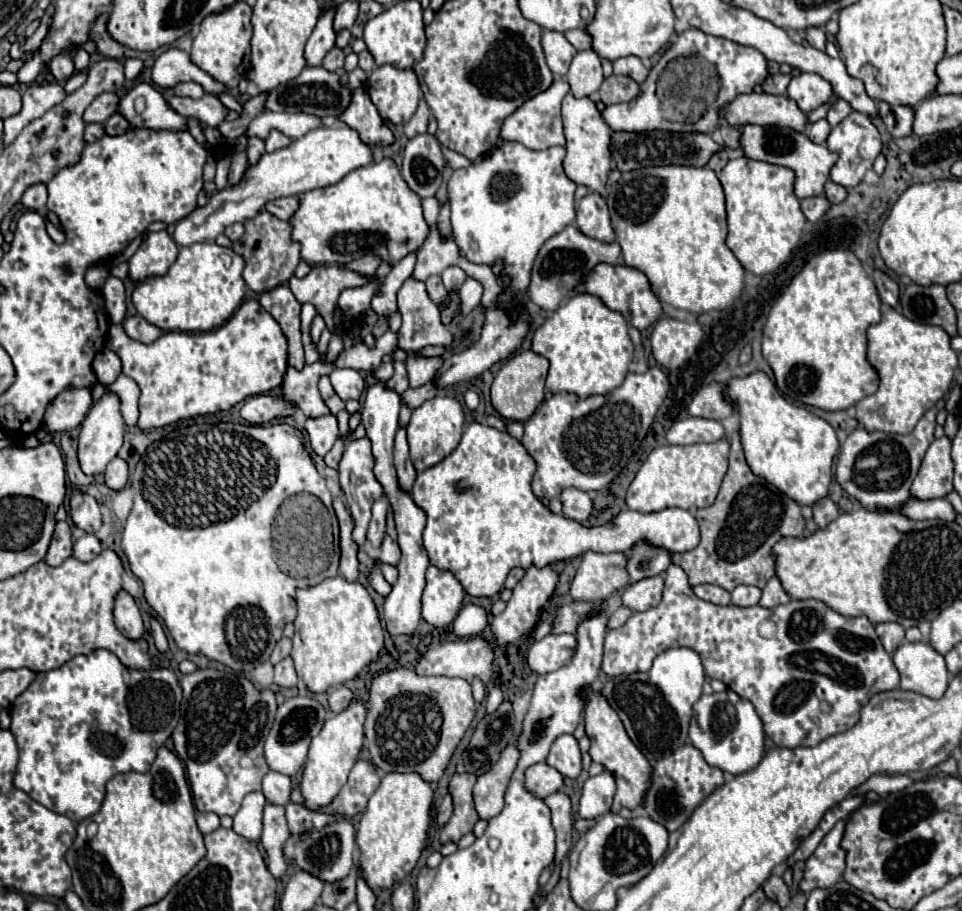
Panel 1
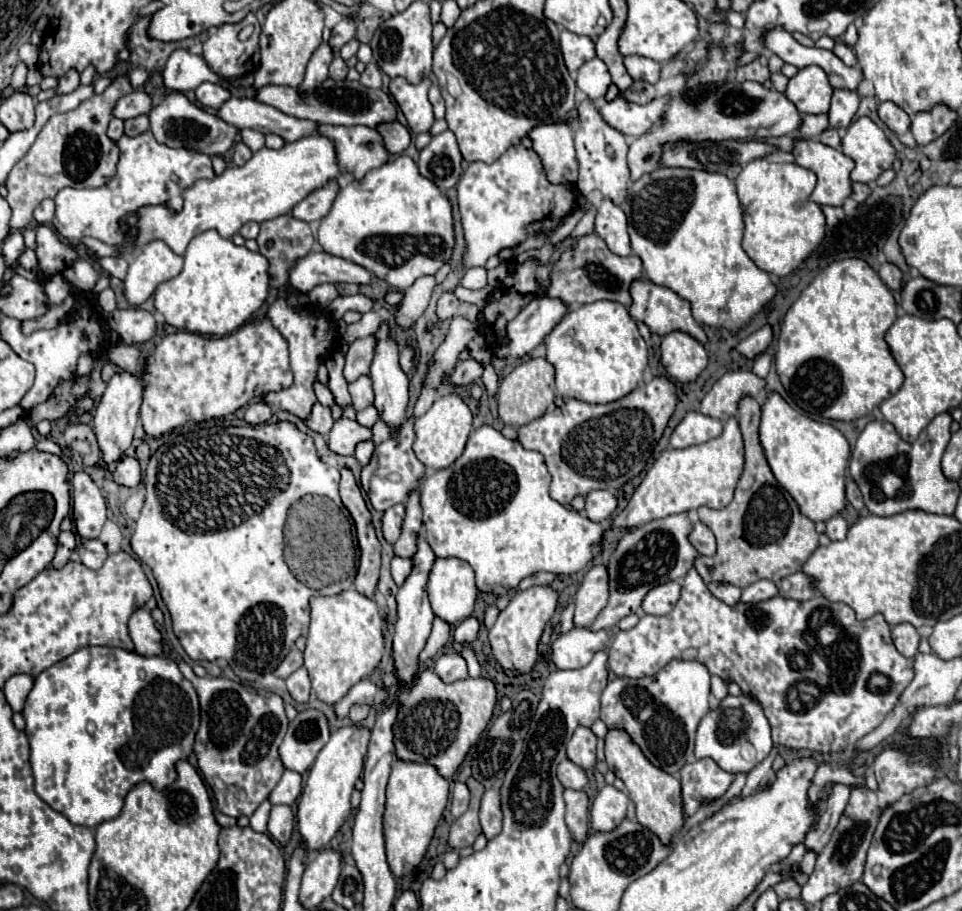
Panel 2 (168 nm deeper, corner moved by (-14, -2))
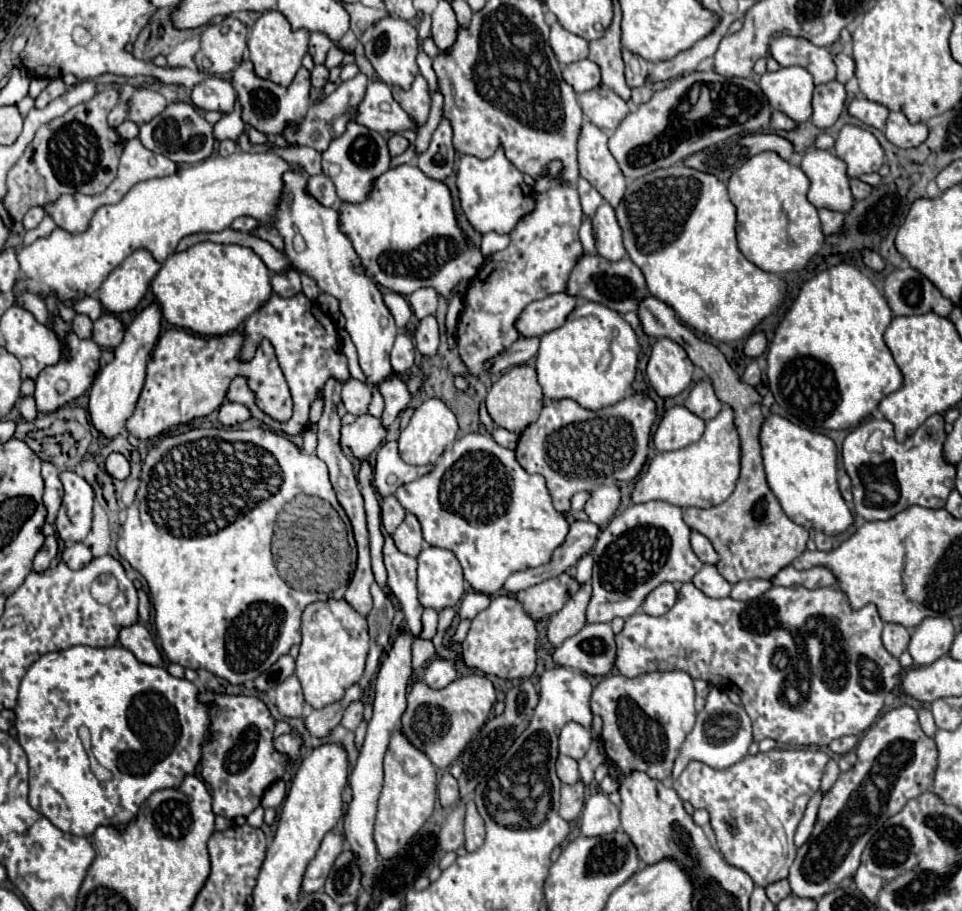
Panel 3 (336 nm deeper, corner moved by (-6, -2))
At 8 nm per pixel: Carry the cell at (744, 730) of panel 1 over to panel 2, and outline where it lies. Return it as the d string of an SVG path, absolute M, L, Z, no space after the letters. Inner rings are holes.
M727 695L717 709L709 711L701 719L695 739L695 757L697 759L711 757L721 769L729 773L749 773L757 763L763 761L771 747L773 741L769 721L759 703L755 699L749 699L747 695L741 697Z

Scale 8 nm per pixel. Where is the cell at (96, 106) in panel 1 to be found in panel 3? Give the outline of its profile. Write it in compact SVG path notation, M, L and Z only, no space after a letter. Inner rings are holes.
M135 89L135 93L129 97L127 105L129 105L127 119L141 125L141 123L151 121L155 115L159 115L163 111L163 107L167 107L167 101L157 91Z

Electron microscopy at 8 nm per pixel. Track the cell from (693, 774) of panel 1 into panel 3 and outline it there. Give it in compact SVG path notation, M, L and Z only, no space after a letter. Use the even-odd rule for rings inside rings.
M771 749L755 757L747 755L723 771L691 761L673 783L673 789L695 809L709 811L711 827L725 861L749 873L755 885L767 887L769 883L789 877L797 853L793 845L797 825L803 819L809 799L819 791L829 759L825 751Z

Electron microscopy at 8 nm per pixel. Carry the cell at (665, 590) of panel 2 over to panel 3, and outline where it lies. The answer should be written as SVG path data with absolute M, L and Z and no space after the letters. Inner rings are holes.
M661 583L659 587L655 587L643 601L641 609L643 613L647 615L653 615L653 617L661 617L665 615L677 601L677 591L671 583Z

